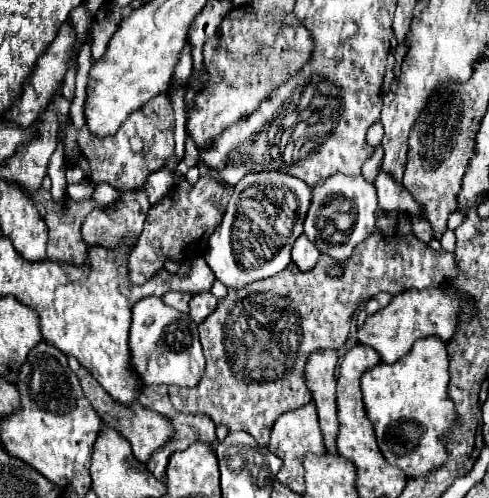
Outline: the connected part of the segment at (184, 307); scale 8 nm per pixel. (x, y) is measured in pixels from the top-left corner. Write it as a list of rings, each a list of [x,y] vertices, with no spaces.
[[[166,292],[164,296],[162,296],[162,300],[168,304],[168,306],[172,306],[172,308],[176,308],[176,310],[182,310],[184,314],[188,314],[190,312],[190,300],[192,300],[192,294],[182,294],[182,292]]]

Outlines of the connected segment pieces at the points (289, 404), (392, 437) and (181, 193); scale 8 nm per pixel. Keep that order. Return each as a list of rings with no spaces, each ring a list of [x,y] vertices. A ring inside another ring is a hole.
[[[382,210],[376,216],[376,228],[372,230],[370,238],[366,238],[362,246],[356,246],[350,258],[336,260],[328,254],[320,254],[318,264],[308,272],[302,272],[294,262],[290,262],[286,270],[272,278],[252,282],[246,288],[228,290],[228,296],[224,300],[218,300],[216,310],[198,326],[206,358],[202,380],[194,388],[170,386],[168,394],[172,406],[184,414],[204,414],[212,418],[216,426],[226,426],[230,432],[244,430],[252,434],[260,446],[268,446],[276,418],[310,402],[310,390],[304,378],[308,356],[316,350],[342,348],[348,338],[354,312],[358,310],[360,302],[370,300],[370,296],[378,292],[390,292],[392,296],[396,296],[410,288],[424,290],[454,280],[458,276],[456,260],[440,260],[440,256],[440,252],[432,250],[426,242],[416,238],[406,212],[400,210],[398,224],[398,210],[392,210],[388,214]],[[330,268],[340,268],[342,274],[330,276]]]
[[[428,336],[418,342],[414,342],[412,350],[402,356],[394,364],[380,362],[374,368],[366,370],[362,376],[362,394],[364,394],[364,404],[366,404],[366,414],[374,424],[376,438],[380,452],[384,458],[392,464],[404,470],[406,476],[428,476],[432,470],[440,468],[448,460],[448,442],[444,436],[456,428],[458,414],[454,410],[454,402],[448,396],[448,352],[446,344],[438,336]]]
[[[210,174],[200,176],[196,184],[190,184],[186,178],[178,178],[176,186],[158,204],[154,204],[146,216],[144,230],[138,238],[138,246],[134,246],[130,254],[128,266],[132,282],[146,282],[164,266],[166,260],[174,260],[180,264],[204,256],[208,250],[210,234],[222,224],[230,194],[232,186]]]

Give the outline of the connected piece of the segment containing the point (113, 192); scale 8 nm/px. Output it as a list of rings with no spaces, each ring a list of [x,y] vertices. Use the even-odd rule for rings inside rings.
[[[100,183],[96,185],[96,190],[92,195],[92,199],[102,205],[107,205],[116,201],[119,197],[120,191],[111,187],[107,183]]]

